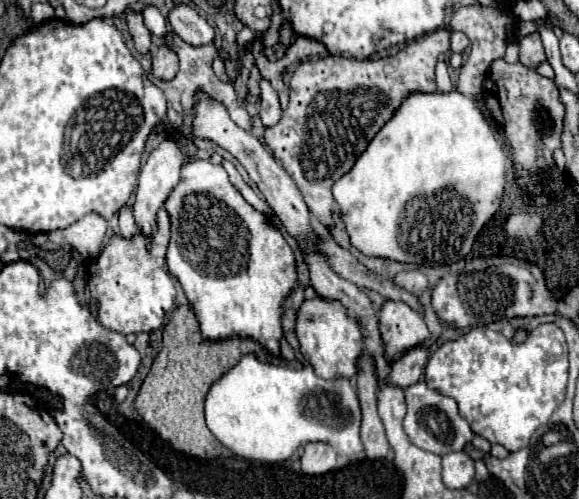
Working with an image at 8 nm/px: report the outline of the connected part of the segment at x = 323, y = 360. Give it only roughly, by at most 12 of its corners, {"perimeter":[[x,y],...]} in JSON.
{"perimeter":[[304,300],[300,352],[324,380],[356,376],[360,328],[340,304]]}

